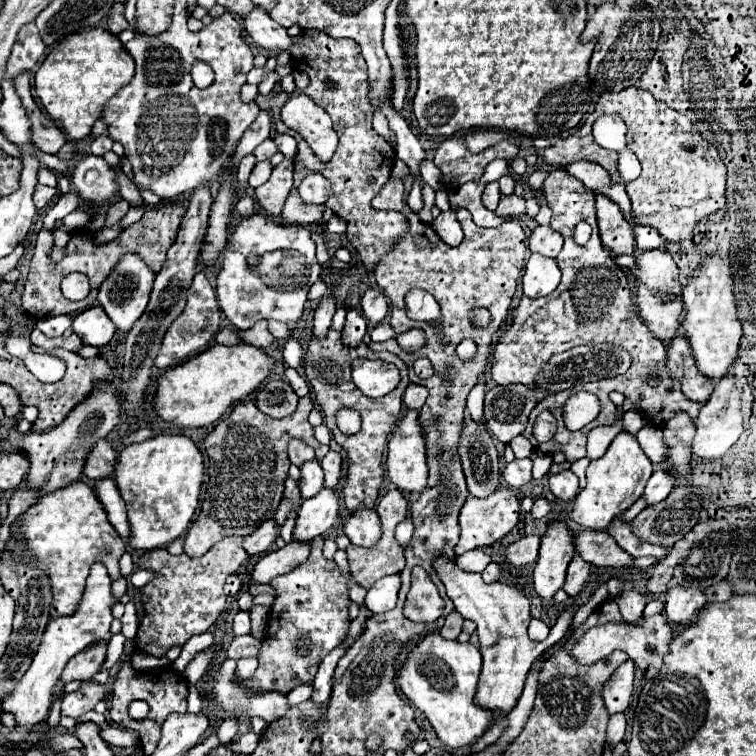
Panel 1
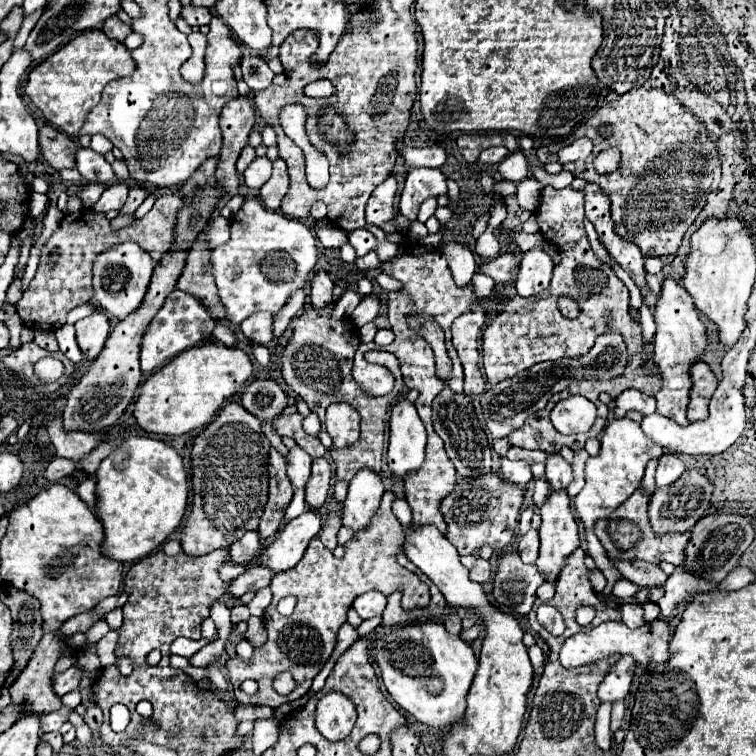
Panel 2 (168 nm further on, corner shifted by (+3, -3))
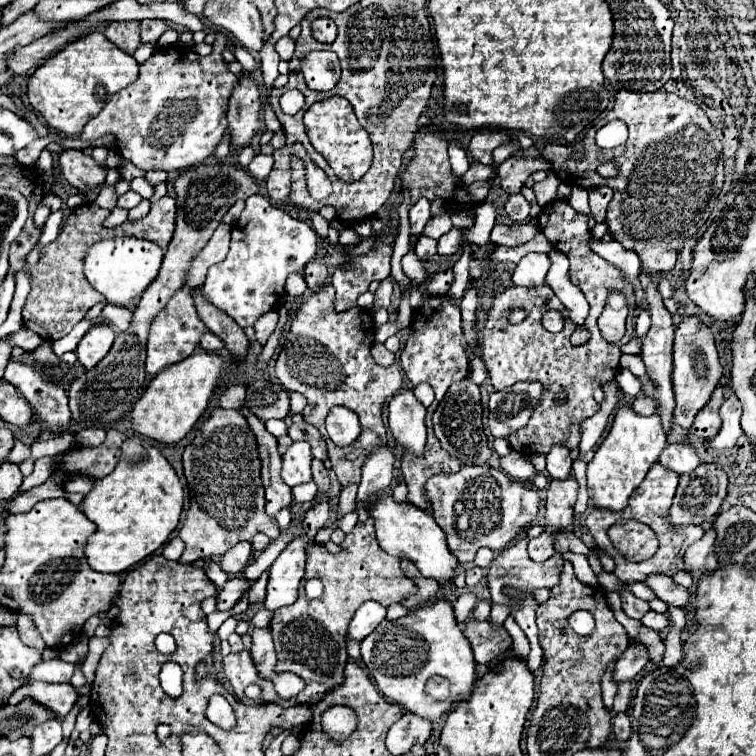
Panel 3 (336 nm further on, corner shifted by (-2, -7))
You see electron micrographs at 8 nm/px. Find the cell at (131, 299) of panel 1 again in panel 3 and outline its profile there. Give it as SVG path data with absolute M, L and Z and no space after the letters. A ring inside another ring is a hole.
M128 236L108 238L108 240L100 240L92 244L86 250L84 274L88 282L94 286L94 290L104 294L108 302L116 306L128 306L136 298L140 298L140 294L156 278L162 258L164 258L164 250L156 246L154 242L140 240L140 238L128 238Z

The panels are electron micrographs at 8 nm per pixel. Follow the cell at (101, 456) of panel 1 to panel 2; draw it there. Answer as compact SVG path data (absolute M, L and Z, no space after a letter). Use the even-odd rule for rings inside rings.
M59 418L45 422L51 442L55 446L55 454L61 458L69 458L75 464L75 470L83 470L81 462L83 458L95 450L101 440L97 434L89 434L89 432L65 432L63 430L63 422Z

